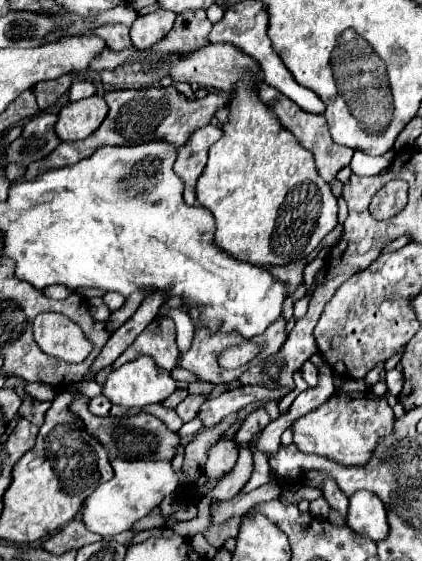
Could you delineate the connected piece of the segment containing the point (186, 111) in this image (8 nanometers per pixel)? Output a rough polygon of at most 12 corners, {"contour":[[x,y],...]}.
{"contour":[[175,87],[105,95],[109,115],[83,141],[63,141],[25,177],[75,165],[103,145],[183,145],[227,105]]}

